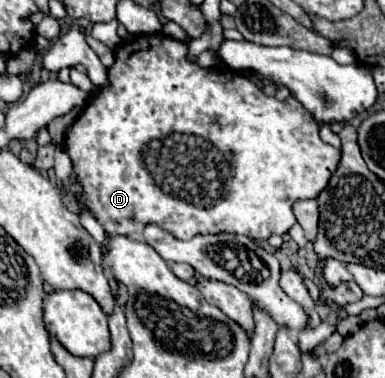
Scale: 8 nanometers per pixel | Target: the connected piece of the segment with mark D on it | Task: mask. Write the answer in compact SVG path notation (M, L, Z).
M141 35L117 47L115 63L109 69L111 87L91 95L85 111L65 133L65 149L73 161L73 171L77 173L77 177L81 177L81 185L85 185L83 201L95 213L95 217L99 219L99 223L105 227L109 235L126 235L129 239L137 241L142 241L141 229L149 221L173 233L177 239L189 239L197 233L225 231L225 233L239 233L249 239L261 241L261 239L269 239L271 235L287 233L297 223L291 209L293 203L297 199L317 199L317 195L325 189L325 185L329 183L329 177L335 173L339 165L341 149L331 147L319 137L319 123L295 97L287 97L285 101L267 97L247 77L237 75L229 69L201 69L197 63L189 63L185 55L187 55L187 45L167 35Z

